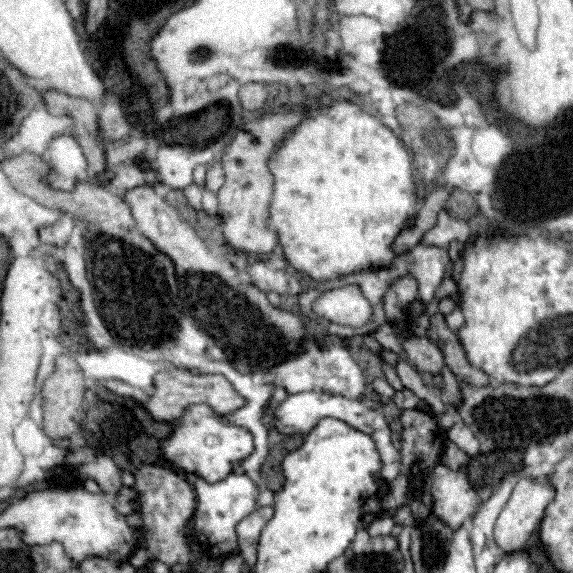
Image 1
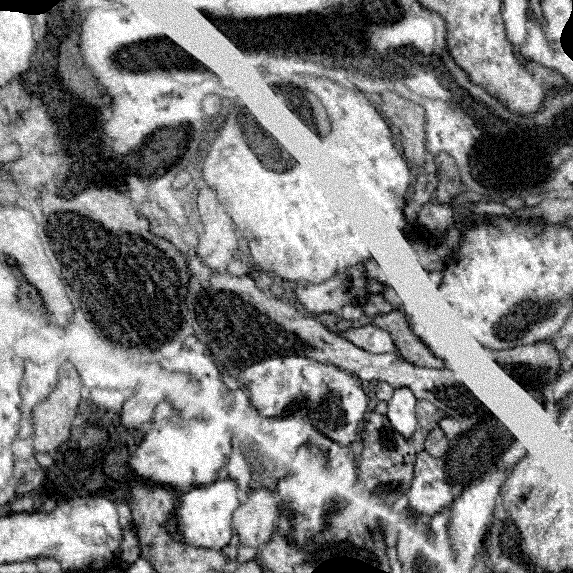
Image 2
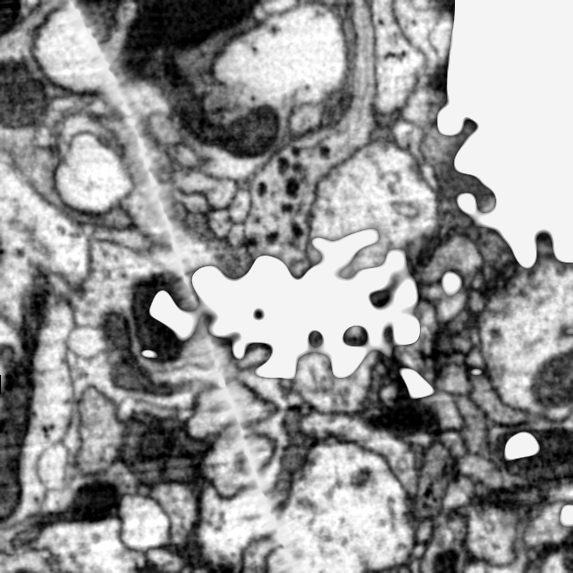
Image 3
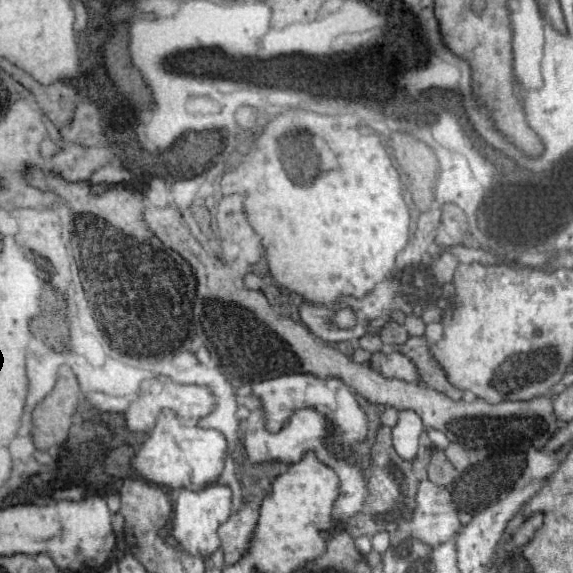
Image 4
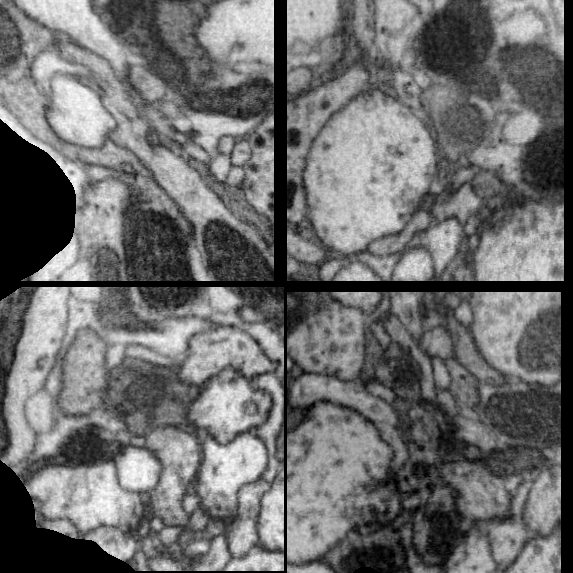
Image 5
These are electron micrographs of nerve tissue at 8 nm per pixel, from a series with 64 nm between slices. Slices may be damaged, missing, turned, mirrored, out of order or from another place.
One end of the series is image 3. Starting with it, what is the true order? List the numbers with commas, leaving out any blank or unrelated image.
3, 5, 1, 4, 2

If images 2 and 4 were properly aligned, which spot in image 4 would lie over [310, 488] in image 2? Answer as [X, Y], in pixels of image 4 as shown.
[295, 511]

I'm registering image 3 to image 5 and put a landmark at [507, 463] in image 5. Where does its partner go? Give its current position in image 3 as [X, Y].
[506, 502]

